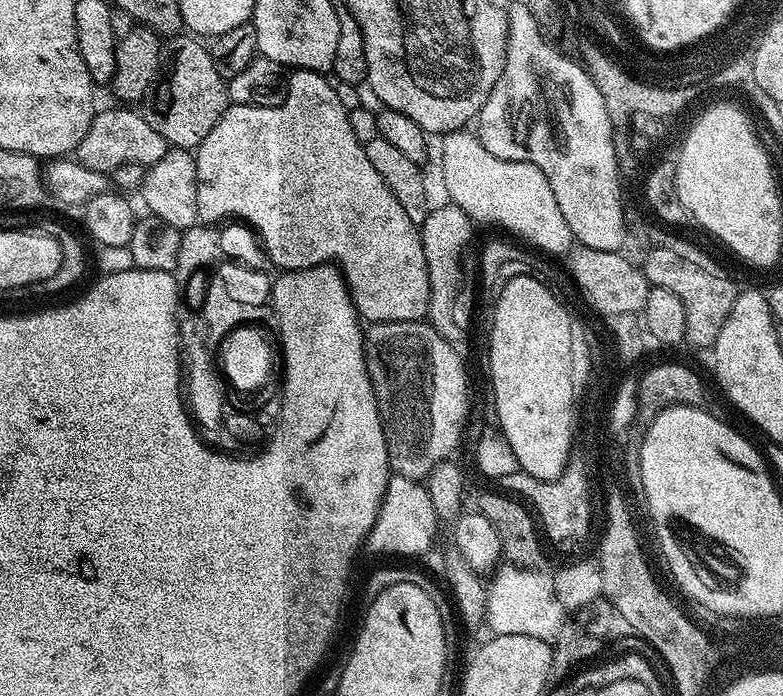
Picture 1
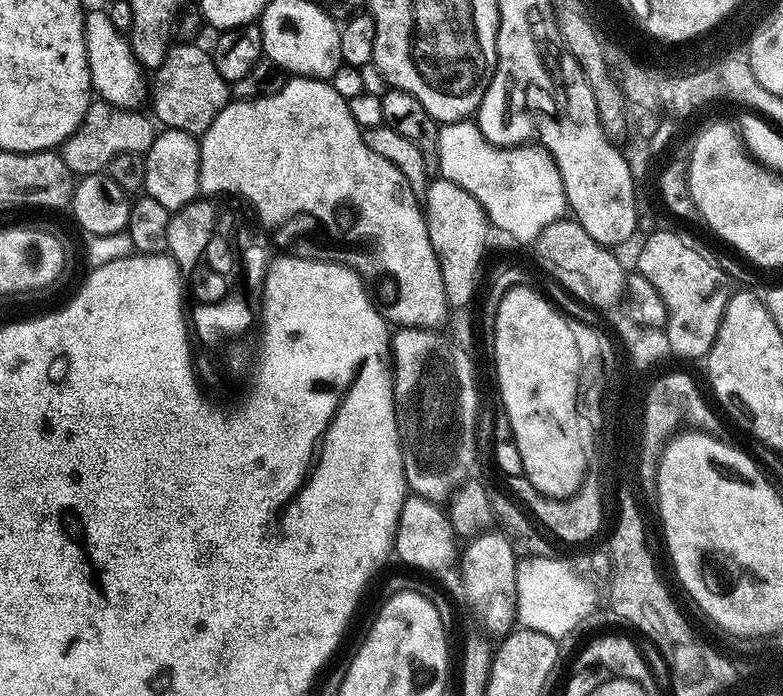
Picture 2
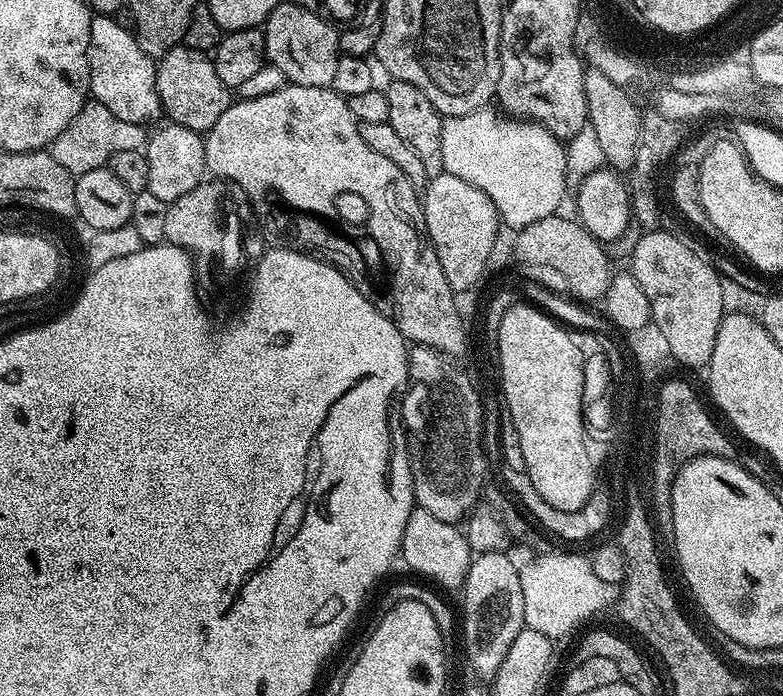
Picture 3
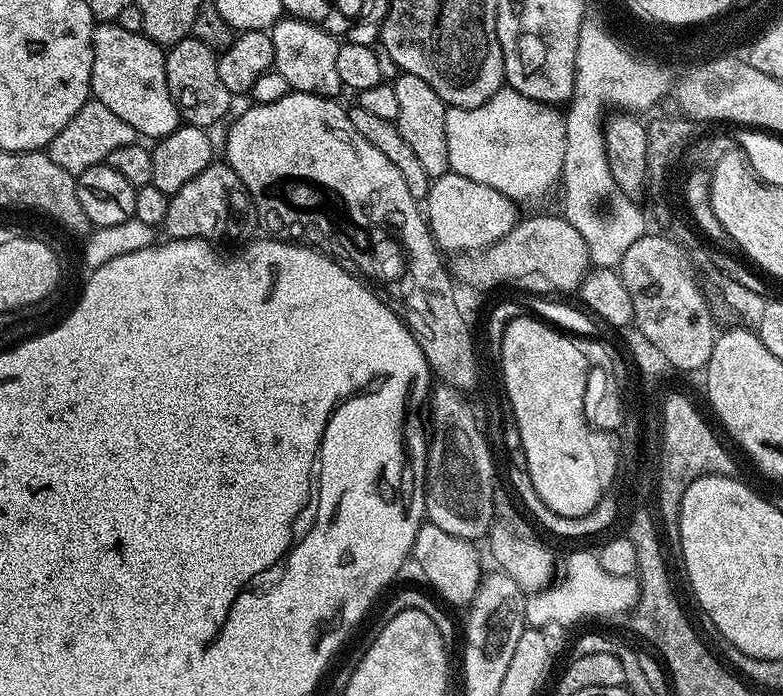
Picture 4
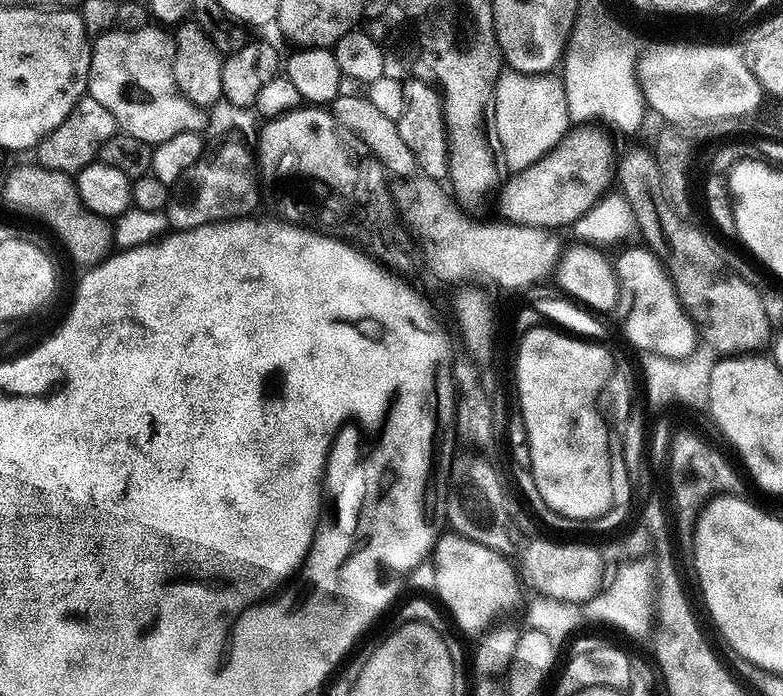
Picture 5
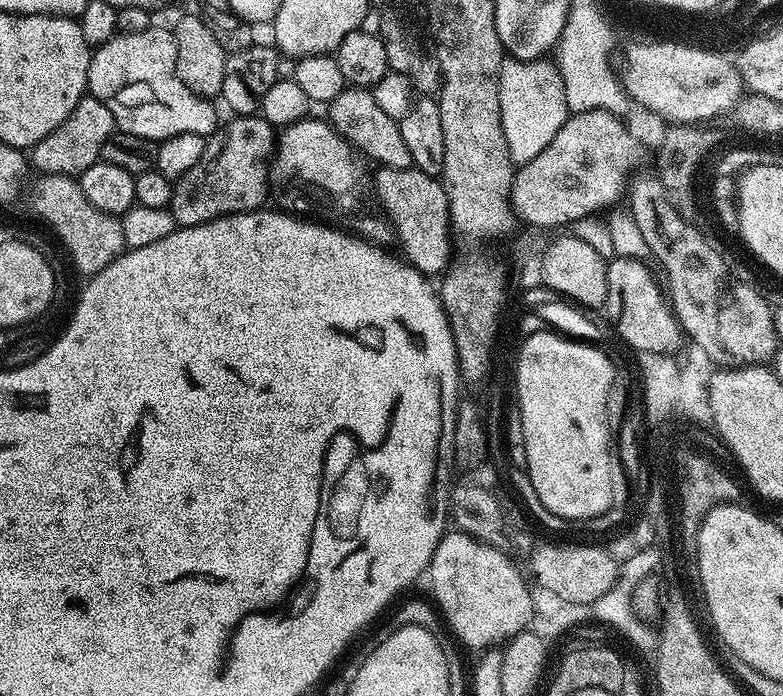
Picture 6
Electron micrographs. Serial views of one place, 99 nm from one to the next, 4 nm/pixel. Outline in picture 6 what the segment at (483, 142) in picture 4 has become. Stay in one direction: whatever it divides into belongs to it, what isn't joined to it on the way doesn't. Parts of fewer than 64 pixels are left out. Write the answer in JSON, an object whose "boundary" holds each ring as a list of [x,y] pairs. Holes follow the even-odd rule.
{"boundary":[[[506,58],[500,67],[500,117],[502,118],[502,130],[506,134],[508,149],[512,155],[512,163],[516,166],[529,164],[562,130],[562,126],[568,120],[570,111],[566,102],[566,90],[563,89],[562,74],[551,59],[539,58],[537,60],[519,60]]]}

